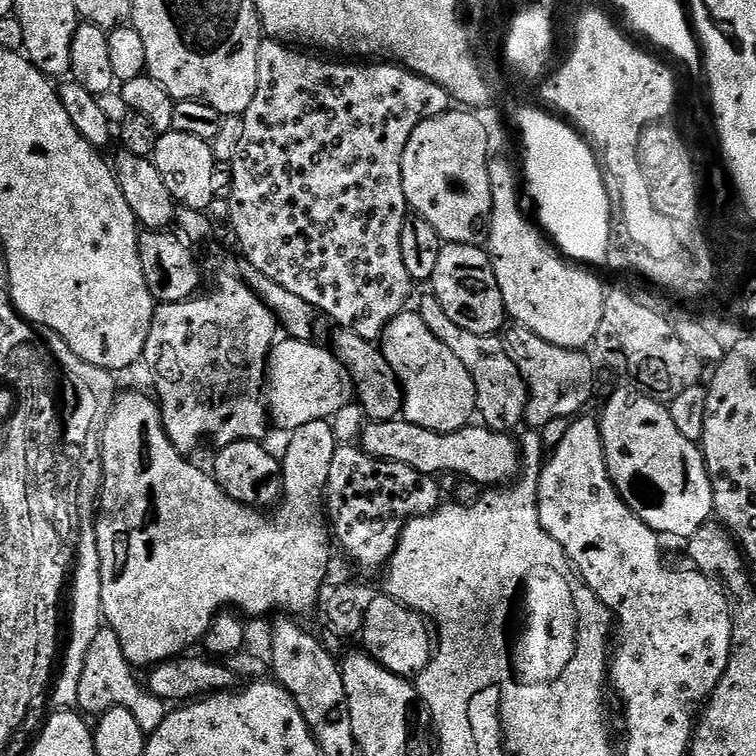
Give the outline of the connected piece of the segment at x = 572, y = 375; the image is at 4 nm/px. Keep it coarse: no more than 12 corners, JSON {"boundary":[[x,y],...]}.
{"boundary":[[525,328],[502,339],[528,387],[527,423],[581,411],[593,357]]}

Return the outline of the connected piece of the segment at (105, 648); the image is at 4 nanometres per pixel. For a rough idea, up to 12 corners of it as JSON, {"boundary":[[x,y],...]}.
{"boundary":[[102,626],[86,654],[77,709],[101,716],[128,709],[146,736],[167,703],[125,658]]}

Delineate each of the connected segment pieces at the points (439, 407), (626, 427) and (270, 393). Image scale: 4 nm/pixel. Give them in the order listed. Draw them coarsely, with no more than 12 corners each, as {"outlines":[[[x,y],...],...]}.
{"outlines":[[[419,311],[399,312],[383,363],[403,419],[457,432],[477,415],[470,370]],[[618,389],[598,420],[622,502],[665,537],[714,516],[701,445]],[[312,340],[273,343],[271,423],[291,434],[344,404],[345,369]]]}

